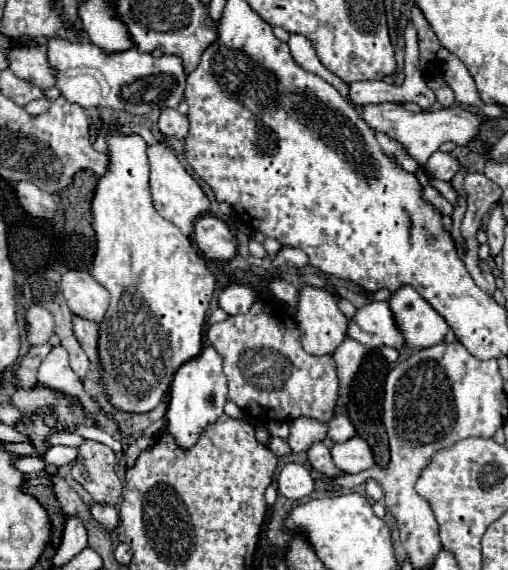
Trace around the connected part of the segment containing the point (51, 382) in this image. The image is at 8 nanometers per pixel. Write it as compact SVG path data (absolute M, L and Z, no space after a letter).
M61 345L53 347L51 353L43 359L39 373L37 373L37 383L53 391L76 397L90 412L109 417L109 414L91 399L84 391L83 385L77 381L77 375L69 367L67 351Z

